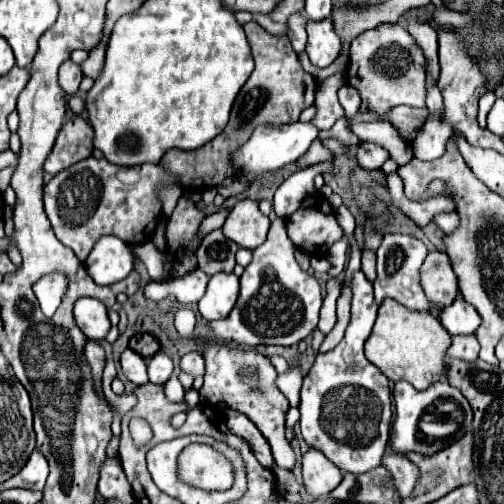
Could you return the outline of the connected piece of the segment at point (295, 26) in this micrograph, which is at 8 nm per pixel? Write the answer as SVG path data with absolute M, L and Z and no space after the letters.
M291 14L289 16L289 30L287 36L291 40L291 46L295 52L303 52L307 44L307 32L305 32L307 18L303 14Z

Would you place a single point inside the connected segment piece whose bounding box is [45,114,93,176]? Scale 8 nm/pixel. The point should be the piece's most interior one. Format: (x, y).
(75, 141)

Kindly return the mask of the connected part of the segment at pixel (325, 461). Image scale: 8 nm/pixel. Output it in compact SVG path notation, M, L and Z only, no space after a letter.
M309 448L303 454L301 470L303 470L305 490L313 498L327 496L343 480L343 472L337 470L337 466L333 466L333 462L329 462L329 458L325 458L325 454L321 454L319 450L313 450L313 448Z

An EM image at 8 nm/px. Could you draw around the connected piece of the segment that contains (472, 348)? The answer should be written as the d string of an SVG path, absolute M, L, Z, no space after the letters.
M455 336L447 354L451 358L459 358L459 360L465 360L465 362L477 362L479 342L477 342L475 336Z

